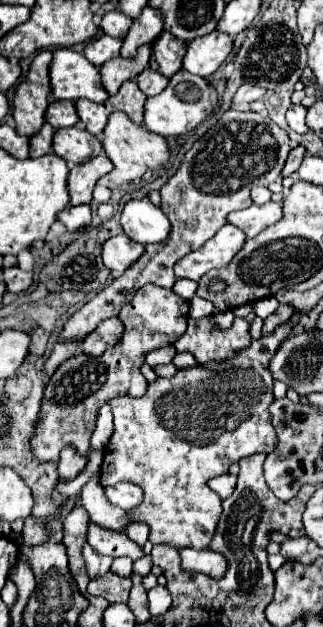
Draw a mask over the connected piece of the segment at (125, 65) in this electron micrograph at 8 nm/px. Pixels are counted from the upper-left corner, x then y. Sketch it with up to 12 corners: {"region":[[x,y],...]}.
{"region":[[141,45],[133,59],[115,57],[99,67],[109,95],[137,77],[151,47]]}

